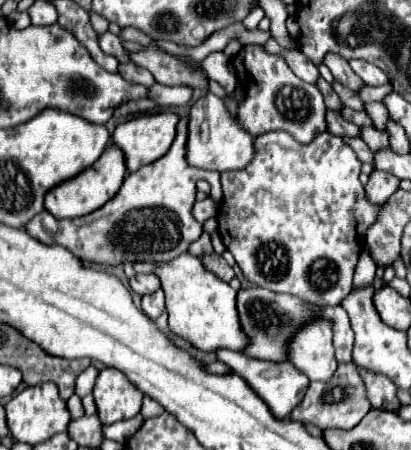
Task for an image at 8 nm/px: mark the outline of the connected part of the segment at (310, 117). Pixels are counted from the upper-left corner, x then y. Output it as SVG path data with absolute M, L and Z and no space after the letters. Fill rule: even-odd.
M244 45L236 55L244 65L246 99L238 107L238 121L246 133L258 137L266 131L288 131L298 143L310 143L318 133L326 131L326 105L316 85L296 79L282 55L270 55L262 45Z

